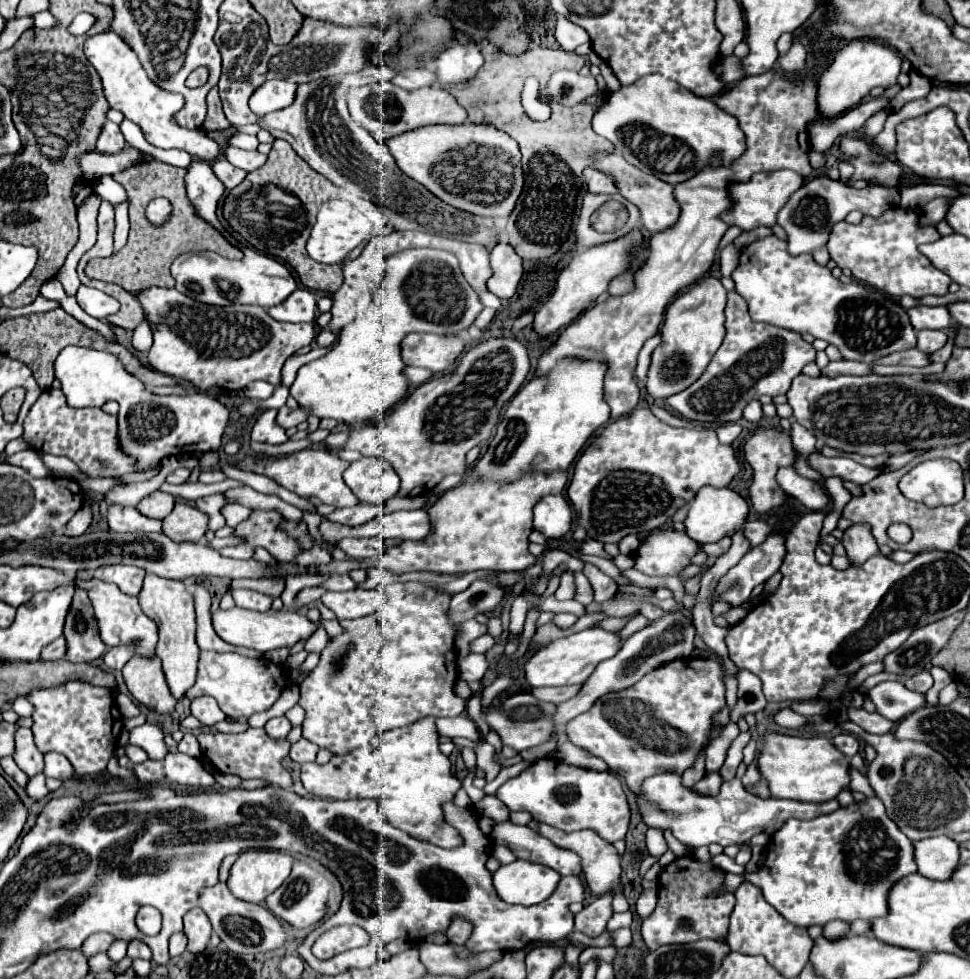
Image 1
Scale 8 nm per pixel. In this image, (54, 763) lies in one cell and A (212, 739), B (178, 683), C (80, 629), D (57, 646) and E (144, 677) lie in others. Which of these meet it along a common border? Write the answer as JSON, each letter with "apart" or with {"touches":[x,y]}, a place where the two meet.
{"A":"apart","B":"apart","C":"apart","D":"apart","E":"apart"}

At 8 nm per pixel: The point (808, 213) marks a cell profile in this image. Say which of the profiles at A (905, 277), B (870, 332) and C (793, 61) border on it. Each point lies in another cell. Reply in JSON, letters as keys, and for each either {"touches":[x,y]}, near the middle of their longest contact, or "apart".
{"A":{"touches":[882,213]},"B":{"touches":[795,255]},"C":"apart"}

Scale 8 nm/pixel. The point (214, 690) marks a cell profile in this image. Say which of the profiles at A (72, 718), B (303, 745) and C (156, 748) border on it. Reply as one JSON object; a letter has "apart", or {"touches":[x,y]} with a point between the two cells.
{"A":"apart","B":"apart","C":"apart"}

